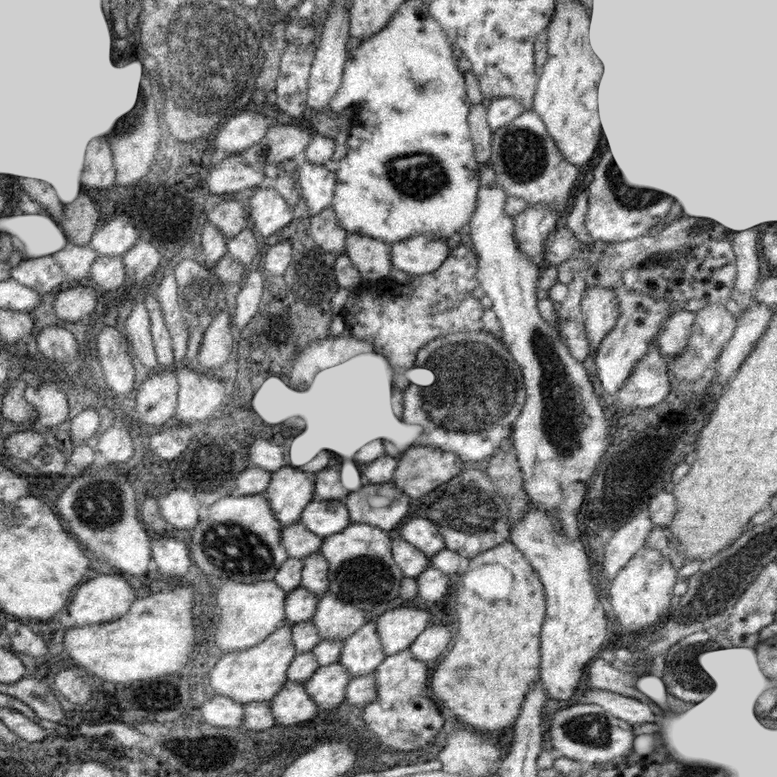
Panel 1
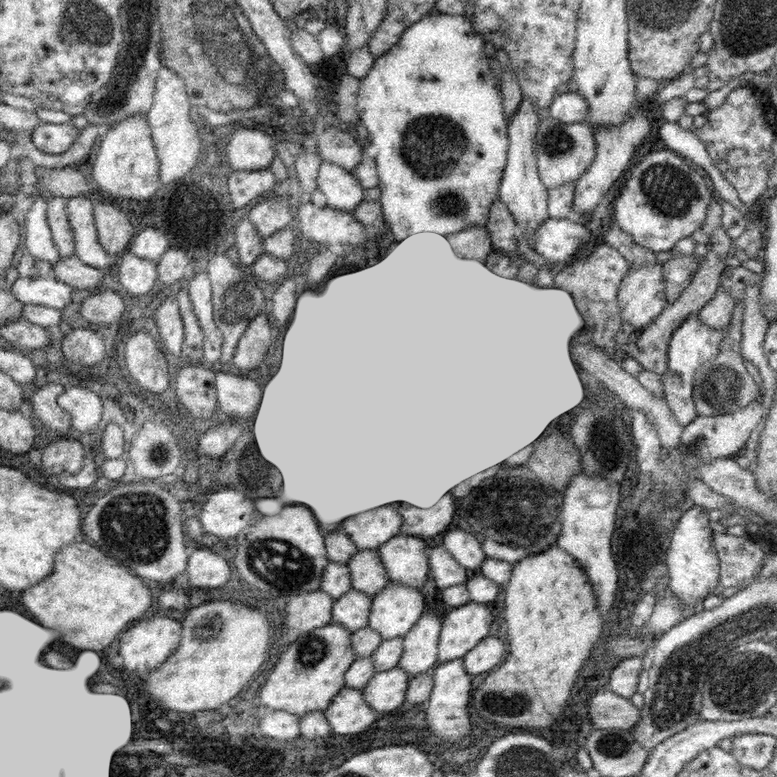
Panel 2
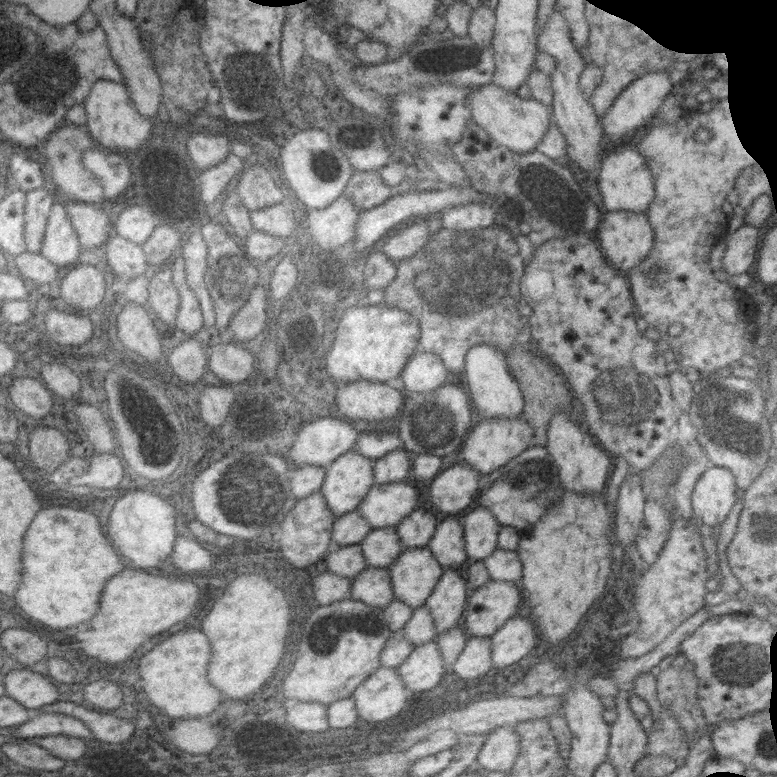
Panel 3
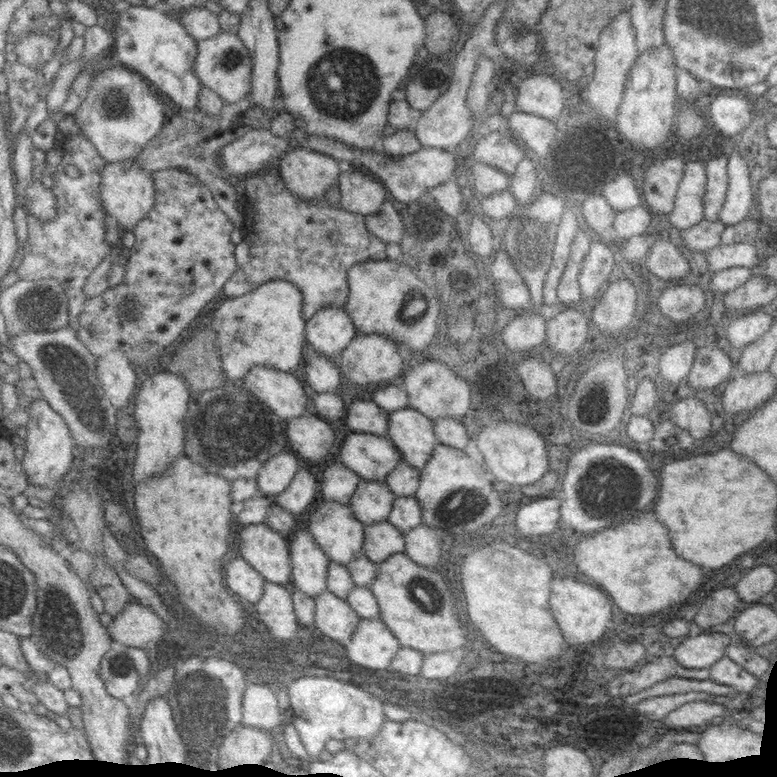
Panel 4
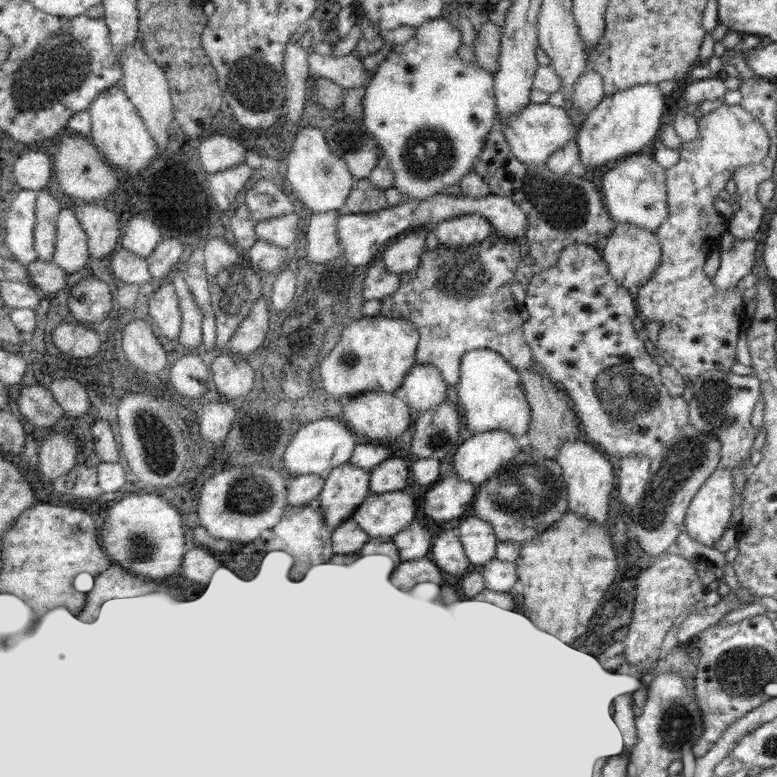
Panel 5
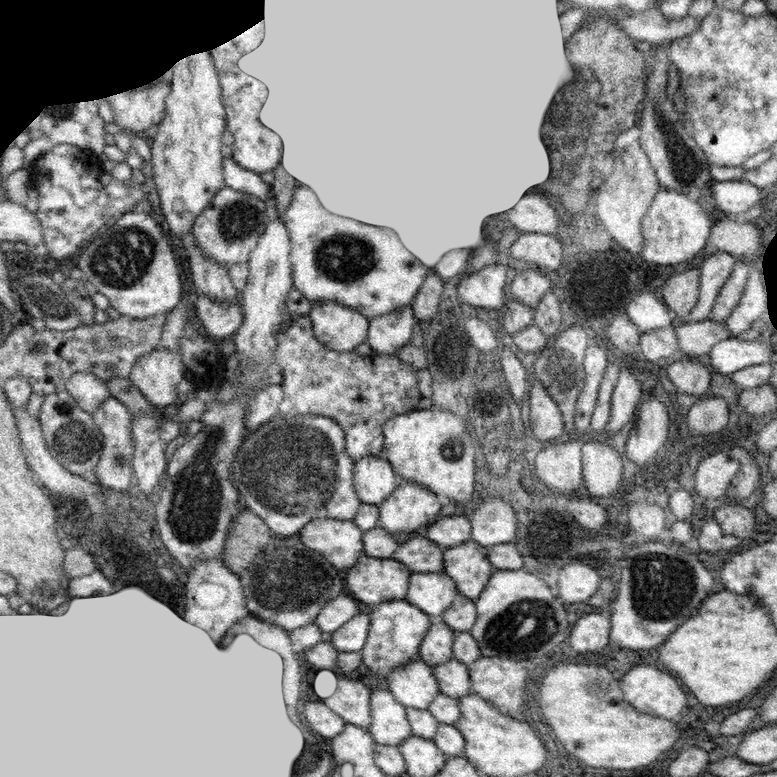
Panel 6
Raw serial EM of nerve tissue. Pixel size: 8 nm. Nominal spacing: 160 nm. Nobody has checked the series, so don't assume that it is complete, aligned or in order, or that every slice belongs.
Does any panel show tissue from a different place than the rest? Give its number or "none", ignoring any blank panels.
none

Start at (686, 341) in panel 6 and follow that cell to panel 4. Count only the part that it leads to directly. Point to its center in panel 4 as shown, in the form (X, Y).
(707, 236)

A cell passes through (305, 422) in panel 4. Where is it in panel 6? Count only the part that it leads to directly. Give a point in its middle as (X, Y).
(371, 581)

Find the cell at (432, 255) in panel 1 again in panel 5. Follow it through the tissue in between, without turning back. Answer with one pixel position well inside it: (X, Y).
(470, 229)

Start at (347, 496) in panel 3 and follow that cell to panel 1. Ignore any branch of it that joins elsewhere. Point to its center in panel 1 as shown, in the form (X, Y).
(289, 491)

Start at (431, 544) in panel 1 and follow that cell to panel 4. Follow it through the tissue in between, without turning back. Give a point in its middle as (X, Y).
(275, 477)

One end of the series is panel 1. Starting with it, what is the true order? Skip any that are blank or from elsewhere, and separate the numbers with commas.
1, 6, 2, 4, 5, 3

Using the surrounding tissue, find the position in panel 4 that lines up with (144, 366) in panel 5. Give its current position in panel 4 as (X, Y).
(616, 311)

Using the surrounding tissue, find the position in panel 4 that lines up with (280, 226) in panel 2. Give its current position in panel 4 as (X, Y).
(491, 176)

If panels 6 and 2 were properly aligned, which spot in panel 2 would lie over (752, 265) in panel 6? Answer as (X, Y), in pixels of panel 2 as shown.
(45, 211)

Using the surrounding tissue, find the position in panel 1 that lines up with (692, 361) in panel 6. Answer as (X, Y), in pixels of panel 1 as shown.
(68, 276)

